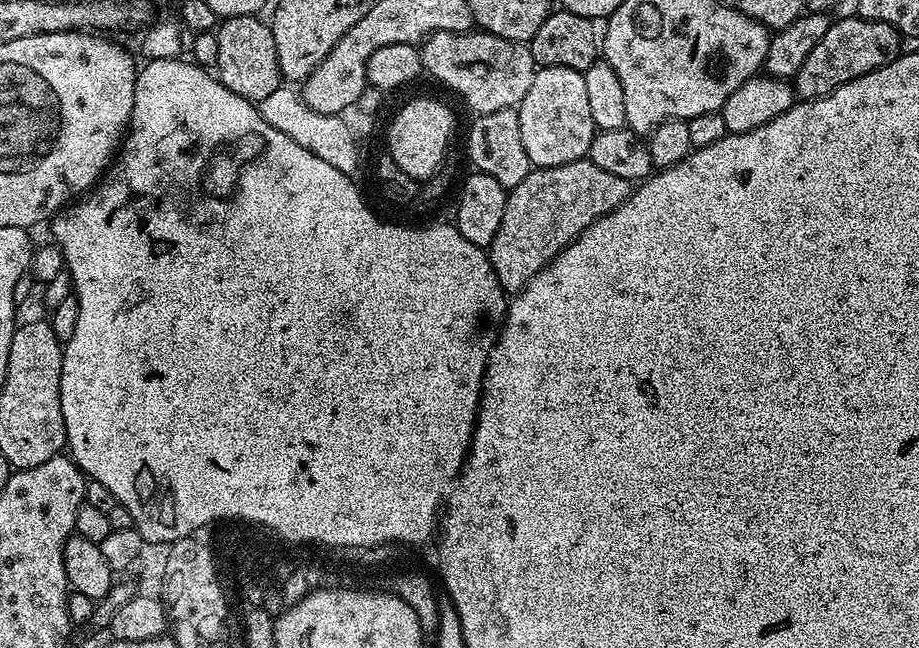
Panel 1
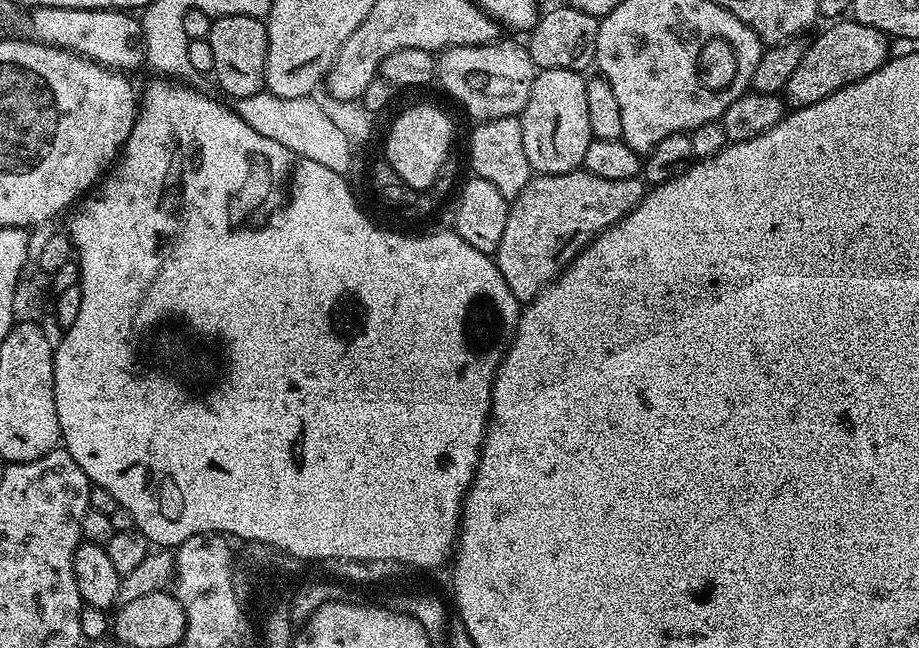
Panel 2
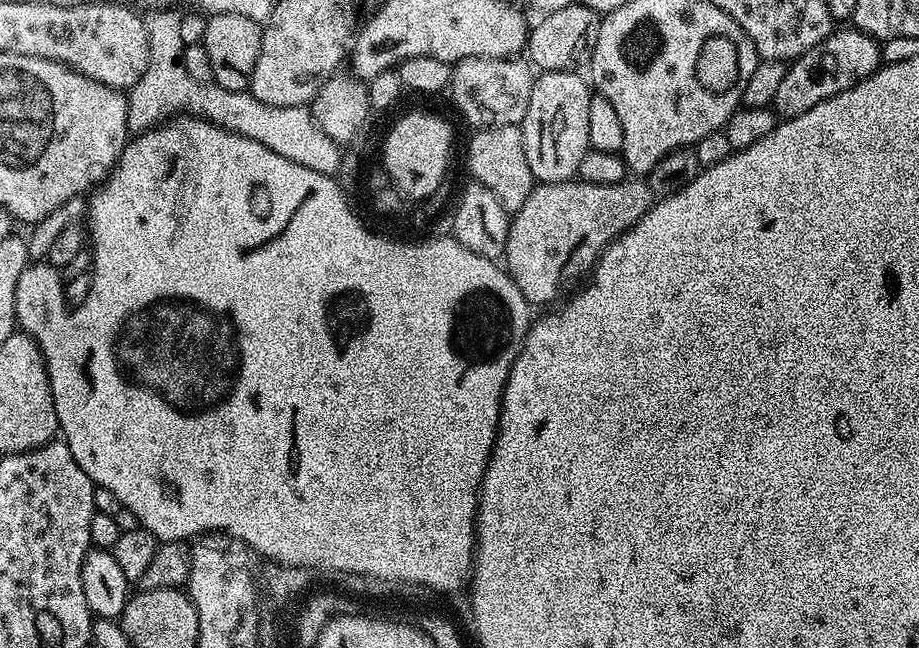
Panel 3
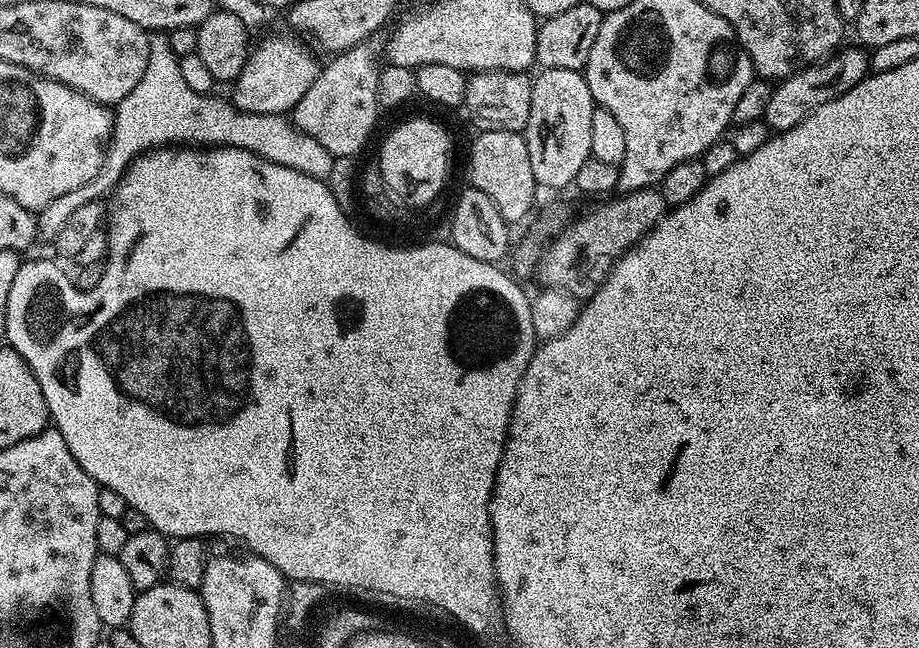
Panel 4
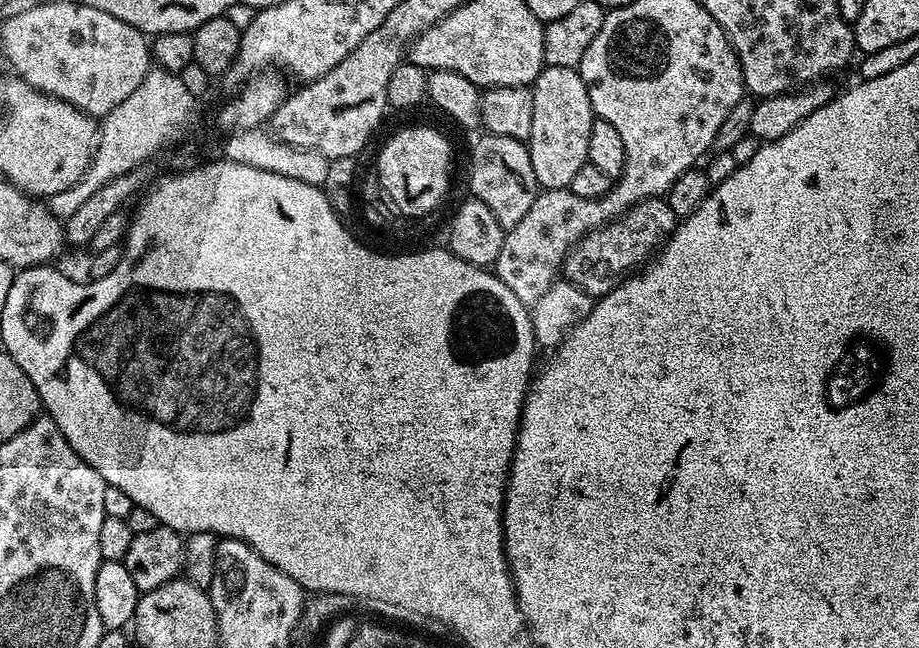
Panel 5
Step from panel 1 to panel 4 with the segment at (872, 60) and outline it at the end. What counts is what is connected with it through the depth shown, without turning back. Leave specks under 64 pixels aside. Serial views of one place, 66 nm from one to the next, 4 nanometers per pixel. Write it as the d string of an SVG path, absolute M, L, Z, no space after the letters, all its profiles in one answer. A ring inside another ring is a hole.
M841 47L833 52L827 60L810 64L807 68L799 68L793 76L779 81L772 89L770 102L764 111L763 121L769 133L785 132L798 126L798 122L802 122L811 112L818 110L818 106L822 106L826 102L846 94L846 90L858 86L858 82L862 82L865 76L869 75L870 56L863 47L855 47Z

